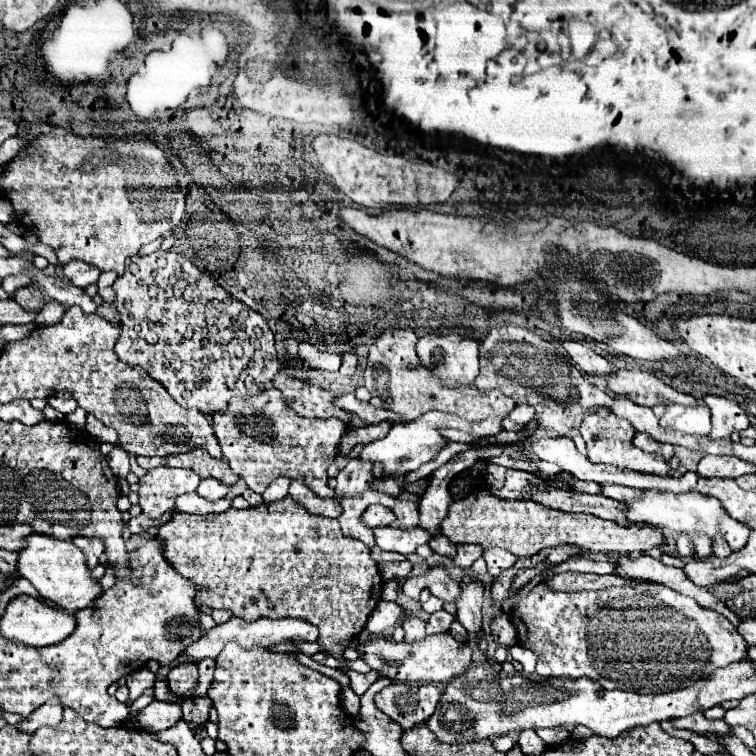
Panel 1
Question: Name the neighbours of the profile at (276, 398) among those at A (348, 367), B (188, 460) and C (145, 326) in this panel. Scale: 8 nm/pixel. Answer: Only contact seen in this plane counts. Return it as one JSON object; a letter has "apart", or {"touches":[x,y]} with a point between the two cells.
{"A":"apart","B":{"touches":[230,467]},"C":{"touches":[261,391]}}

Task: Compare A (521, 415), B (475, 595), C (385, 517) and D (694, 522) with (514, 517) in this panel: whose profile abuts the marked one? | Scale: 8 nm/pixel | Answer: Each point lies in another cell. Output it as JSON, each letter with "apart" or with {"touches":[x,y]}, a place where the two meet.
{"A":"apart","B":"apart","C":"apart","D":{"touches":[649,523]}}

